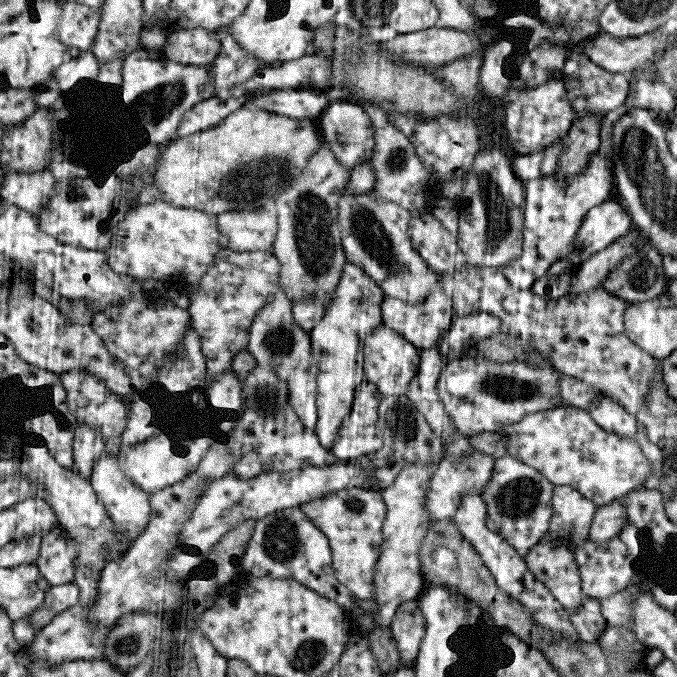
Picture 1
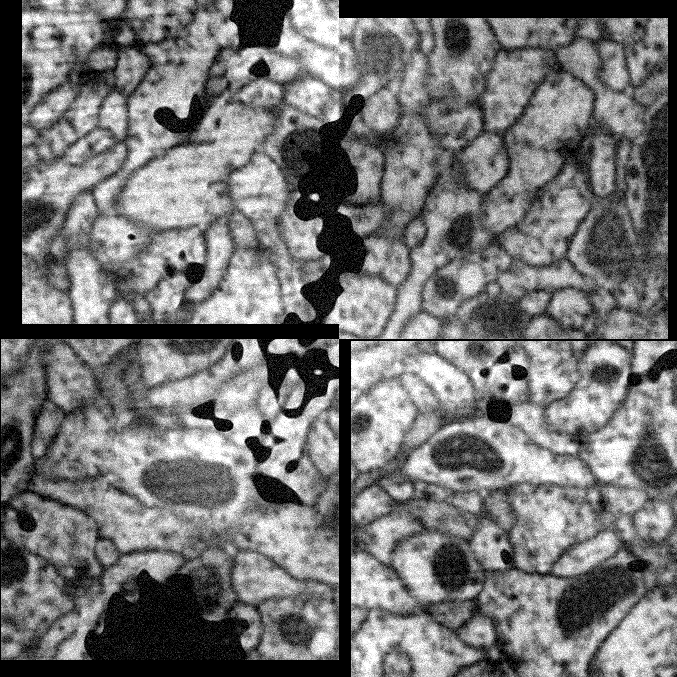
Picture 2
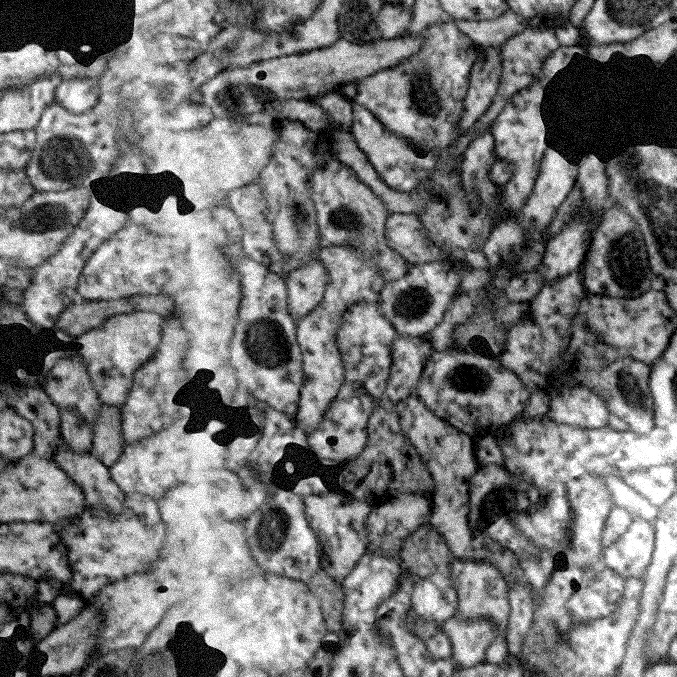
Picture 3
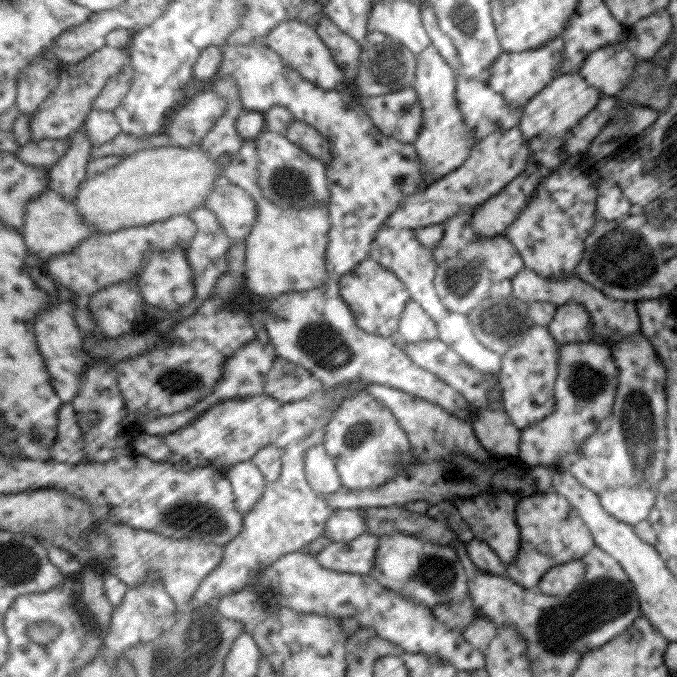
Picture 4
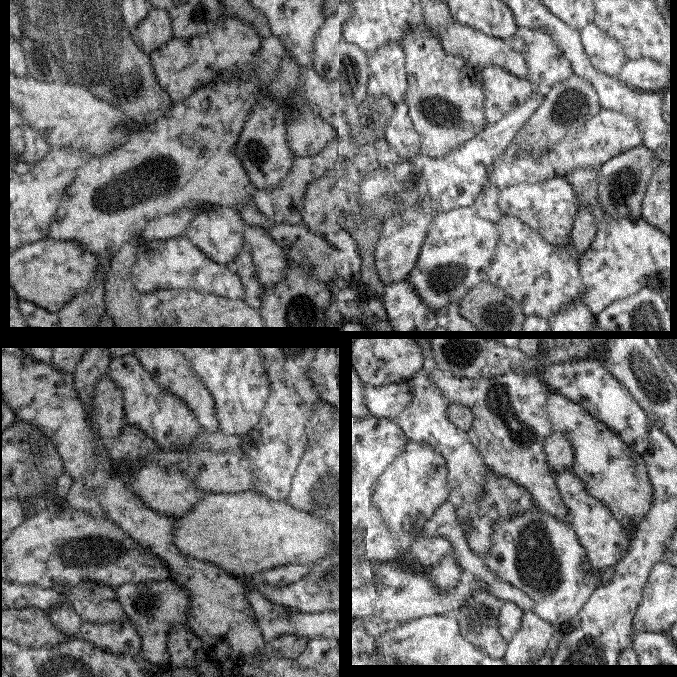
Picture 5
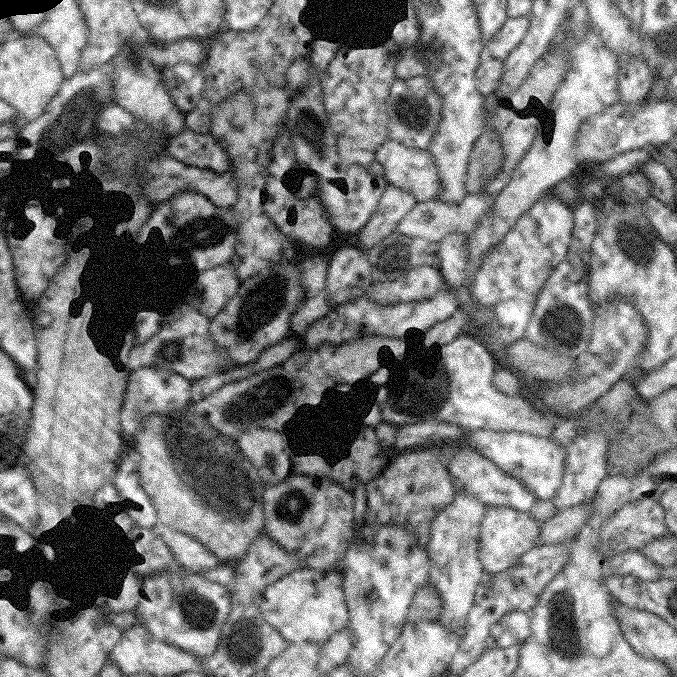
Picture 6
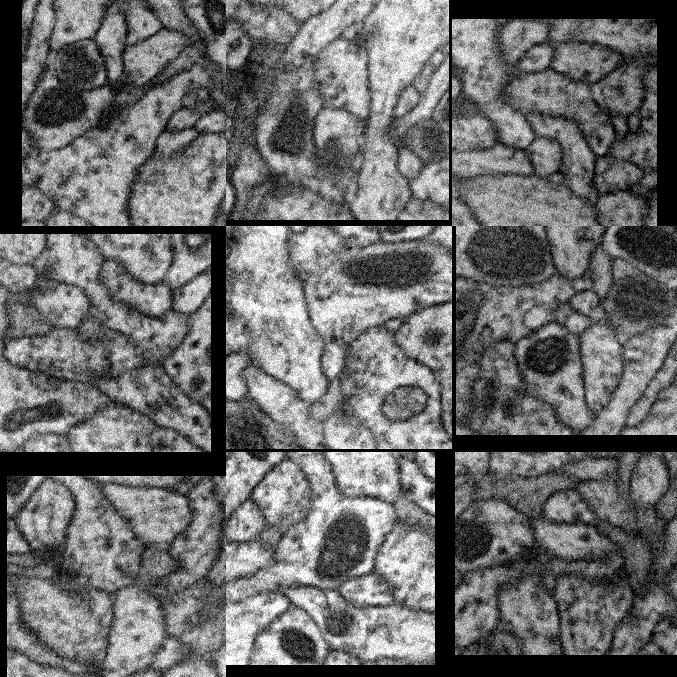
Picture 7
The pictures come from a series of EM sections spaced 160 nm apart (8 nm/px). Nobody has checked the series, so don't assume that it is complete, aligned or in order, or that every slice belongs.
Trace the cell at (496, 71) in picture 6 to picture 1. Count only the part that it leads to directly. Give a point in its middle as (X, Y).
(554, 562)

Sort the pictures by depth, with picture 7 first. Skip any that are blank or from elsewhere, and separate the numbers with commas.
7, 4, 2, 5, 3, 1, 6

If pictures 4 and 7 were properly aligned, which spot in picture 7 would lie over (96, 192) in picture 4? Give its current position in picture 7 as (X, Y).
(560, 210)

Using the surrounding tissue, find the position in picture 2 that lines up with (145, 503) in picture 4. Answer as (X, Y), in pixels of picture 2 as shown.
(150, 466)

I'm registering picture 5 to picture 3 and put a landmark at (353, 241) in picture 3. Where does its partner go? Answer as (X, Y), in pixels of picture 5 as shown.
(412, 424)

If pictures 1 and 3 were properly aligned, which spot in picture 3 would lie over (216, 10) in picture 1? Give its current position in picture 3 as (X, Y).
(197, 9)

